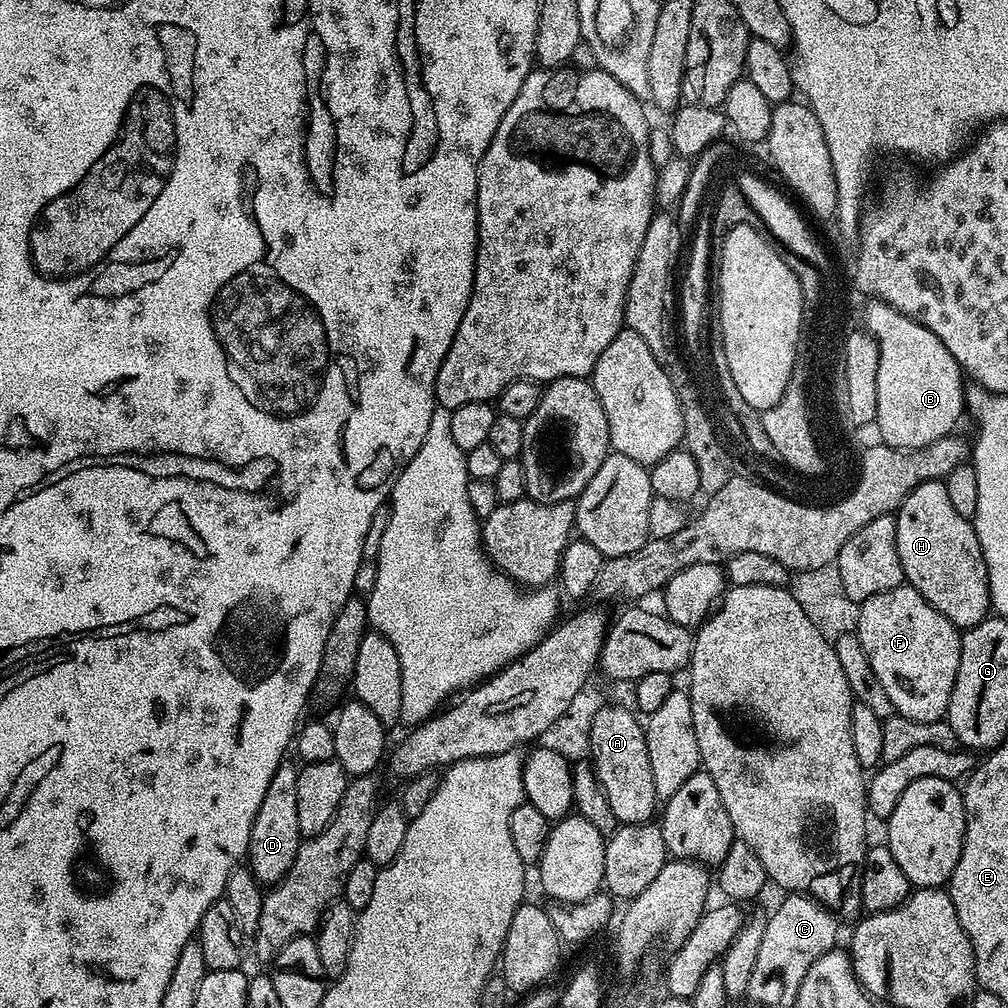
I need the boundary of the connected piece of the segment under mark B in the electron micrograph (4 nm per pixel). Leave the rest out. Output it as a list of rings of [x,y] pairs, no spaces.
[[[873,299],[864,312],[863,327],[880,347],[878,354],[878,410],[874,421],[878,436],[892,448],[921,448],[938,442],[938,438],[953,435],[956,423],[966,412],[966,381],[960,363],[942,346],[942,342],[926,326],[914,322],[906,314],[894,310],[889,304]]]

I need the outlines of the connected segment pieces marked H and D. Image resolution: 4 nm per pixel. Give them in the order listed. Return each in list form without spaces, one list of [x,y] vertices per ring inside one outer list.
[[[943,480],[922,482],[896,509],[898,559],[902,562],[907,587],[918,590],[934,610],[942,613],[957,630],[978,626],[990,615],[992,599],[982,558],[982,546],[972,520],[962,518],[946,494]]]
[[[291,762],[280,764],[278,770],[274,770],[274,778],[270,778],[266,798],[262,798],[262,806],[258,806],[258,814],[254,818],[254,826],[250,830],[246,860],[248,867],[255,874],[256,880],[264,886],[276,884],[289,872],[302,843],[298,830],[299,773],[300,768],[292,765]]]

